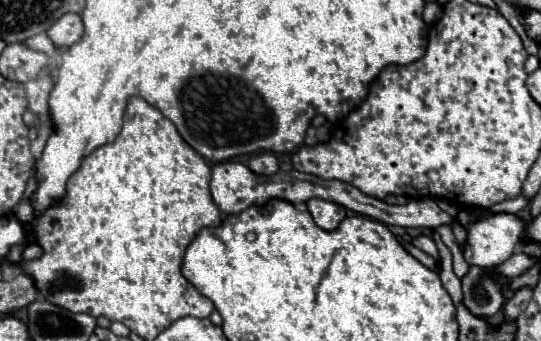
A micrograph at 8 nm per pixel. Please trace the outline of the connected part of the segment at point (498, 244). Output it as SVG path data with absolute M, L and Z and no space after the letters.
M512 213L484 217L470 225L462 255L468 265L480 265L482 269L496 267L514 253L522 233L524 223Z

